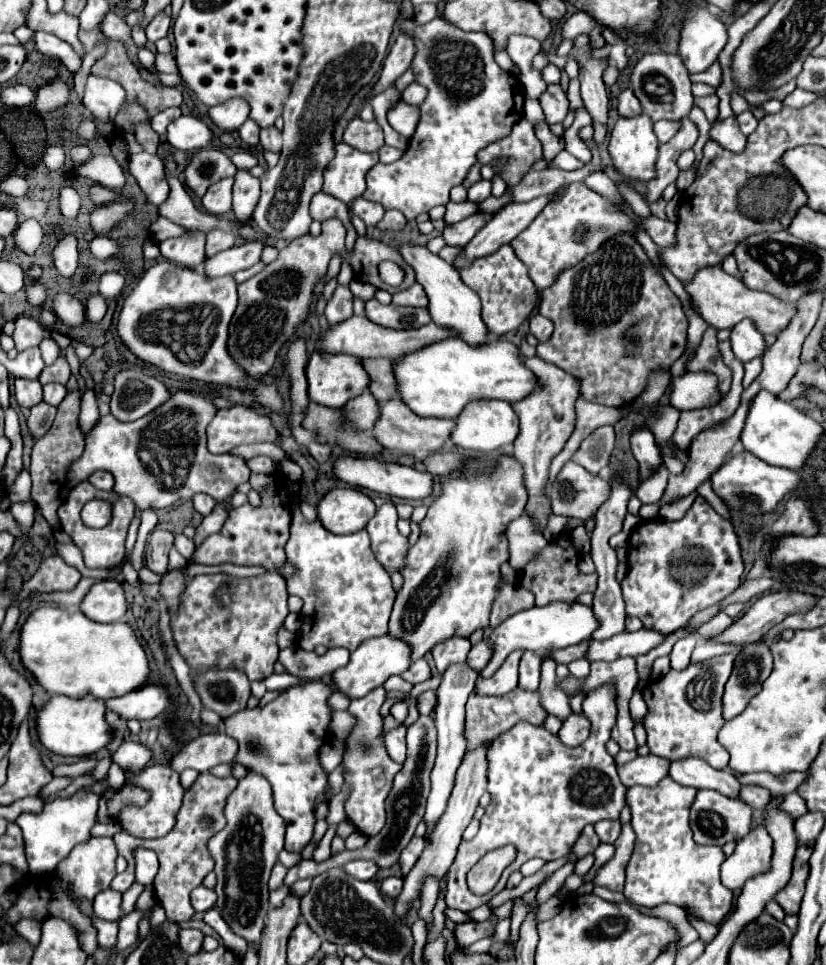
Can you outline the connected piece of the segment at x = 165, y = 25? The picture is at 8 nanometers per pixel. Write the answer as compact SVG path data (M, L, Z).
M161 12L159 16L155 16L155 22L151 22L151 24L147 26L147 30L145 30L147 40L149 40L149 42L155 42L155 40L159 40L159 38L165 38L167 32L169 32L169 26L171 26L171 18L167 18L165 12Z

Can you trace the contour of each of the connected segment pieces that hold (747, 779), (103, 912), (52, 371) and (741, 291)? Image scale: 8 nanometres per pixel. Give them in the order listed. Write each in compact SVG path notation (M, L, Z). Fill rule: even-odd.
M757 772L757 774L741 774L737 780L741 784L757 784L767 788L773 796L785 796L789 792L795 792L797 786L807 778L807 772L803 774L789 774L789 776L771 776L767 772Z
M103 890L95 896L95 914L103 920L109 920L109 922L115 922L121 918L121 892L117 890Z
M63 352L63 356L59 356L59 360L57 360L55 364L47 366L47 368L41 372L39 382L41 382L41 384L47 384L47 382L61 382L61 384L67 384L69 376L71 376L71 368L69 368L69 362L67 362L65 352Z
M721 266L719 268L703 268L695 274L695 280L685 286L691 294L693 304L697 306L699 314L705 318L705 322L717 330L721 328L733 328L737 322L751 318L755 320L757 328L763 334L779 334L787 328L791 318L797 312L797 302L783 302L767 292L749 290L739 278L727 274Z

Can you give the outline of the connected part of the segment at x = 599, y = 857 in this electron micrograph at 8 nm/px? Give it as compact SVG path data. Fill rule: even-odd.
M600 843L593 853L595 862L593 867L584 876L585 882L591 882L595 877L595 872L608 860L610 860L615 852L613 844Z

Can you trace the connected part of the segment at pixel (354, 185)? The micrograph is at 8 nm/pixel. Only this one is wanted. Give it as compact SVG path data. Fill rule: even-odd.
M344 142L336 144L335 156L323 170L323 192L349 204L365 192L365 174L378 161L376 152L361 152Z

